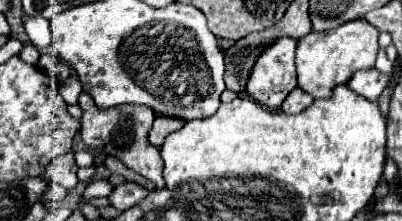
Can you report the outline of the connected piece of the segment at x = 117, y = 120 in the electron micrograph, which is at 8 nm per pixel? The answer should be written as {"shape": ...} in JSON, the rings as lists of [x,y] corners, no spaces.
{"shape":[[[86,91],[80,93],[78,105],[84,111],[80,135],[82,135],[82,141],[86,147],[100,149],[108,155],[114,155],[128,169],[154,181],[158,187],[164,185],[164,179],[162,179],[164,163],[162,163],[160,151],[154,145],[150,145],[150,141],[148,141],[148,131],[152,129],[152,121],[156,117],[156,113],[152,109],[146,109],[146,105],[120,105],[120,107],[116,105],[114,109],[98,109],[94,105],[90,93],[86,93]]]}

